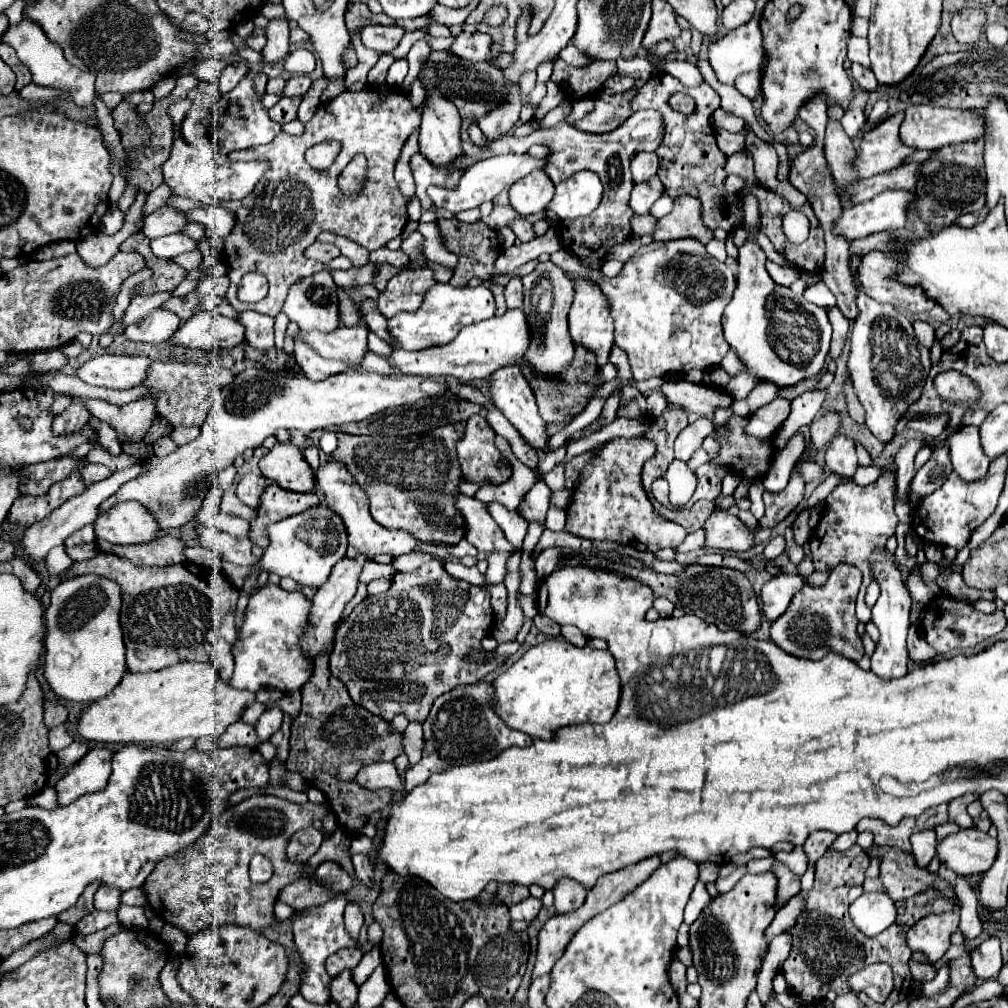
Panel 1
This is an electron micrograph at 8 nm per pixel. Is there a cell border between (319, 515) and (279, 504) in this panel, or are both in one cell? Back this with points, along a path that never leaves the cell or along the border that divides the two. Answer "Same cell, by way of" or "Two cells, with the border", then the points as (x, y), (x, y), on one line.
Two cells, with the border (269, 543), (269, 538), (265, 531), (268, 524), (279, 522), (294, 514), (300, 514), (300, 512), (304, 512), (308, 508), (319, 506), (321, 501)

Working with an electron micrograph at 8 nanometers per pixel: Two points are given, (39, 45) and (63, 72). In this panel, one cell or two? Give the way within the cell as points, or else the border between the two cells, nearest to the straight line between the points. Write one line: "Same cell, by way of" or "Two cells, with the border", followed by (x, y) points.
Same cell, by way of (46, 65)

